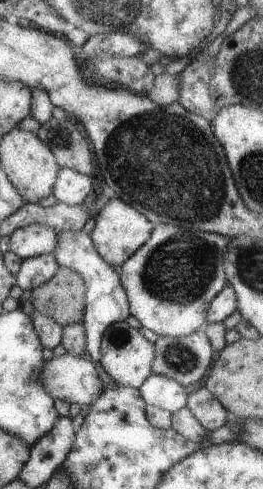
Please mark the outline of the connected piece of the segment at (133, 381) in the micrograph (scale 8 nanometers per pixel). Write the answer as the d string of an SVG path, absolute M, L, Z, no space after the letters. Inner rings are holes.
M127 322L113 323L104 331L101 351L100 363L116 384L138 389L152 374L151 365L155 357L155 344L144 338L139 330L130 327Z

